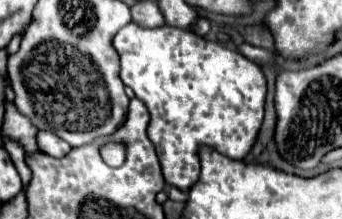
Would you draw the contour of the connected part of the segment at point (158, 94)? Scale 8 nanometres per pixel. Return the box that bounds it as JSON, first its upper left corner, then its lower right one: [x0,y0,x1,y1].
[115,23,267,191]

